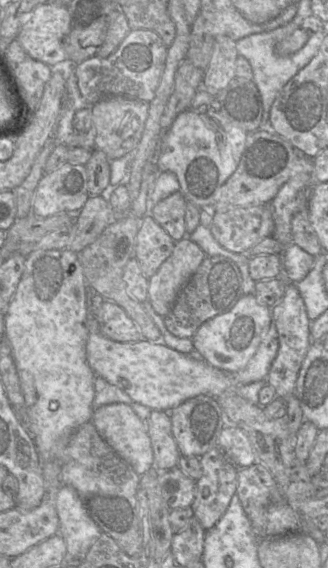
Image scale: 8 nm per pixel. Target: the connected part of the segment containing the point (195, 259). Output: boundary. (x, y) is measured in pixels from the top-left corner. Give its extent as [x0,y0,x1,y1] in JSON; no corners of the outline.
[148,237,205,315]

